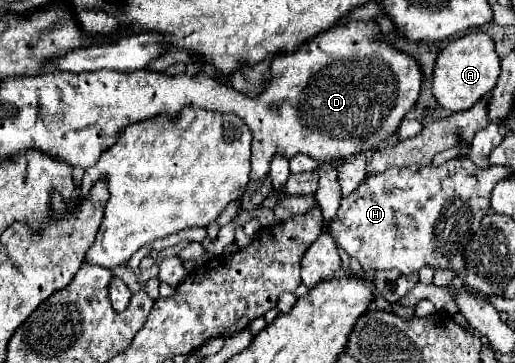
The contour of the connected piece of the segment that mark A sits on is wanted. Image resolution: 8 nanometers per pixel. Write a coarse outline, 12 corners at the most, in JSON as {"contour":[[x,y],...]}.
{"contour":[[487,33],[453,39],[437,57],[433,95],[467,111],[493,91],[499,55]]}

